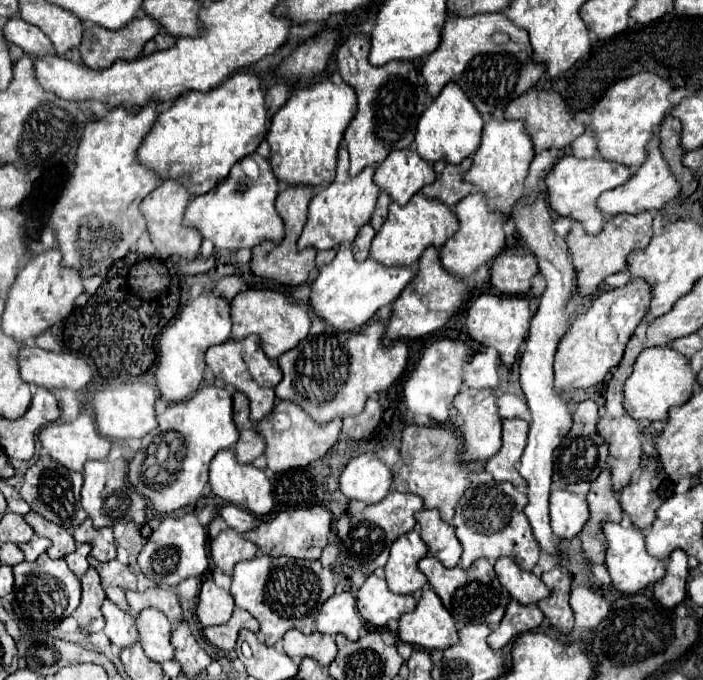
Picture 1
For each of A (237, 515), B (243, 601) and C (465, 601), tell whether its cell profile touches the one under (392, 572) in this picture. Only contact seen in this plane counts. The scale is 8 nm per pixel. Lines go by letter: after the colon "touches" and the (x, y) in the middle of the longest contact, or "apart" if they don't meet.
A: apart
B: apart
C: touches (420, 570)

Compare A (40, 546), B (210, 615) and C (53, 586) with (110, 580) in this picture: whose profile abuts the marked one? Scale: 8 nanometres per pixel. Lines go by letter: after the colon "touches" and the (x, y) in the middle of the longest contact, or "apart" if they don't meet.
A: apart
B: apart
C: apart

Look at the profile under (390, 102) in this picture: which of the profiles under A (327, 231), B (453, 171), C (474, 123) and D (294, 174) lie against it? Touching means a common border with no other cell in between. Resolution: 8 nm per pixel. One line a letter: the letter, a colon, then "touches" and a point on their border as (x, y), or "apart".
A: touches (349, 165)
B: apart
C: touches (416, 127)
D: touches (356, 105)

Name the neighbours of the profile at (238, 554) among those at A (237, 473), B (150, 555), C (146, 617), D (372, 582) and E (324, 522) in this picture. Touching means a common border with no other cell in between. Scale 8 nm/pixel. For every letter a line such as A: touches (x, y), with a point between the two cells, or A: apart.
A: apart
B: touches (208, 554)
C: apart
D: apart
E: touches (251, 541)

